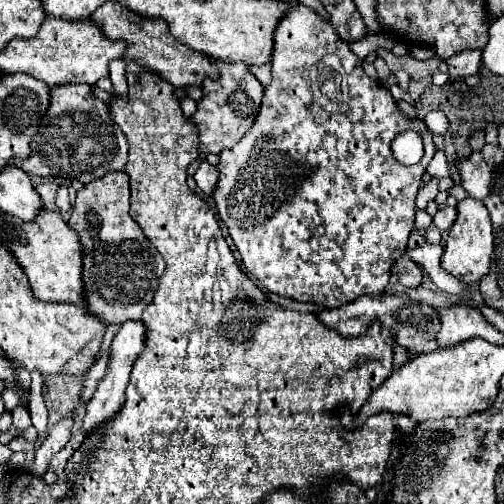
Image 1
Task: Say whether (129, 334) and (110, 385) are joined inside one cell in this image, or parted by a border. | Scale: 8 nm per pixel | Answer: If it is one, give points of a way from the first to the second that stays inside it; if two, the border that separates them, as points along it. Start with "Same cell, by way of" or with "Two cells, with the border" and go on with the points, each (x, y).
Same cell, by way of (108, 384)

